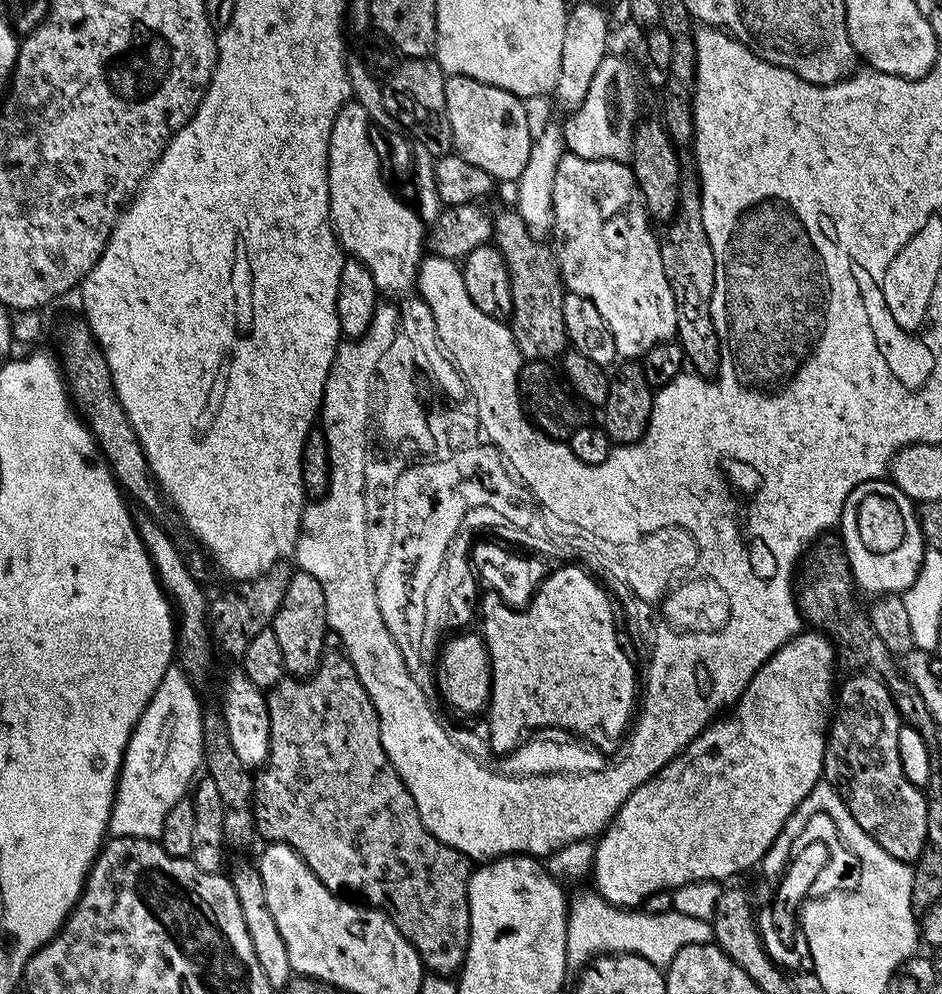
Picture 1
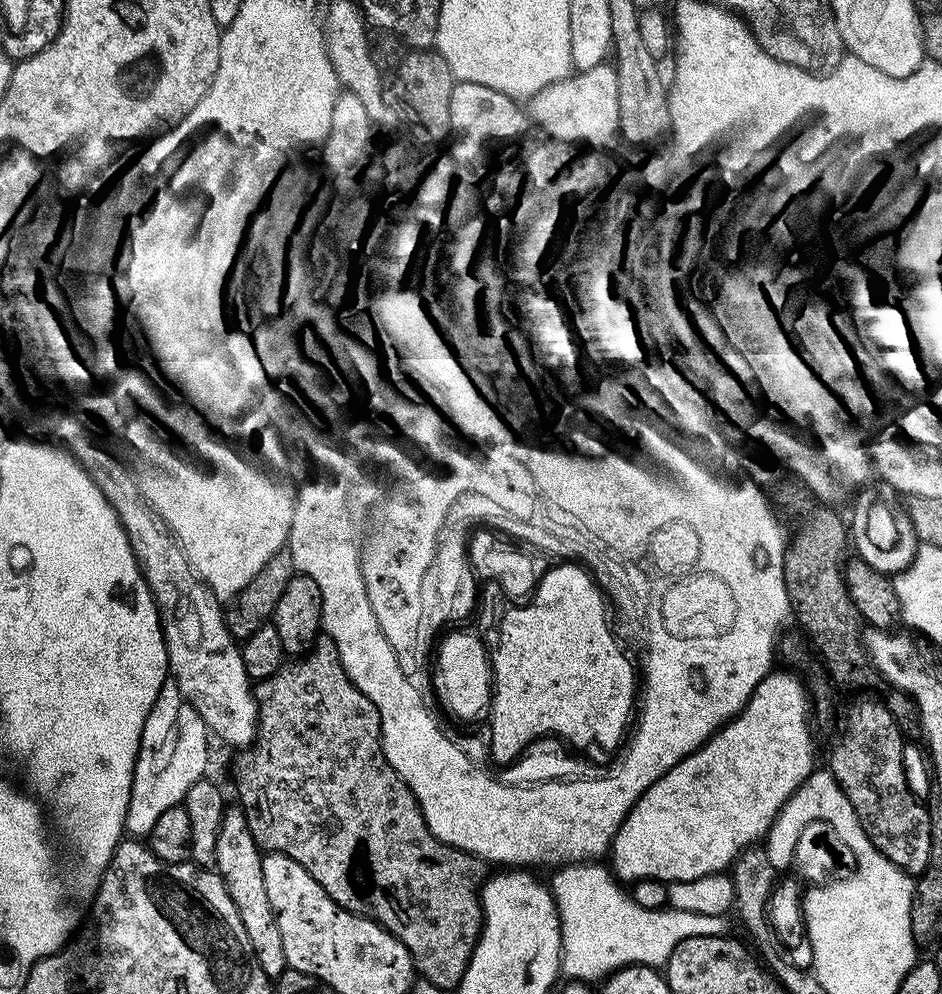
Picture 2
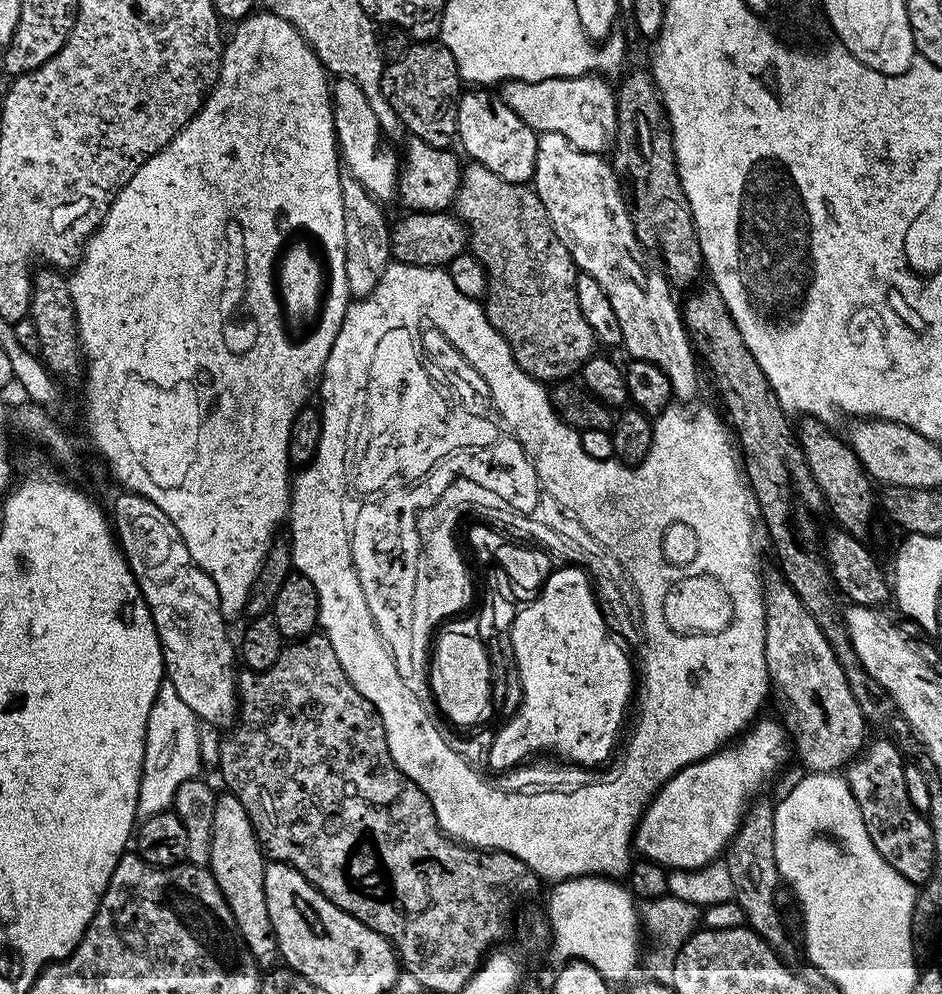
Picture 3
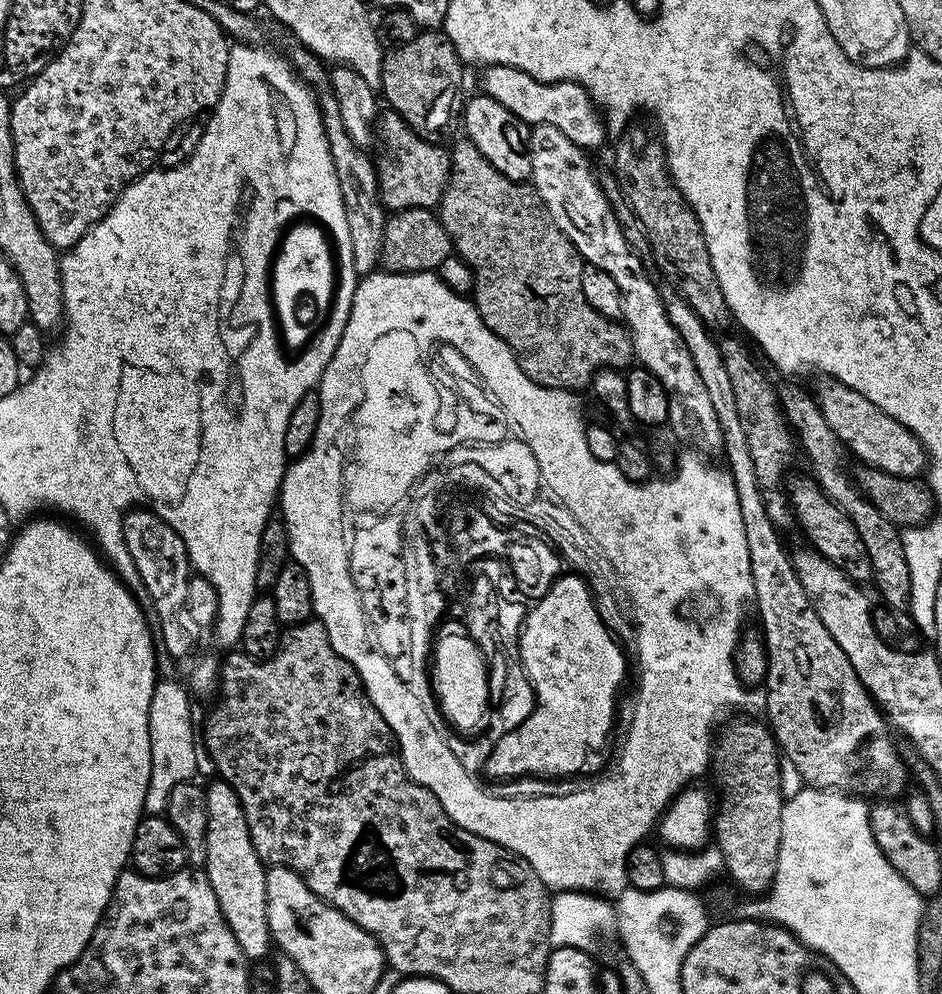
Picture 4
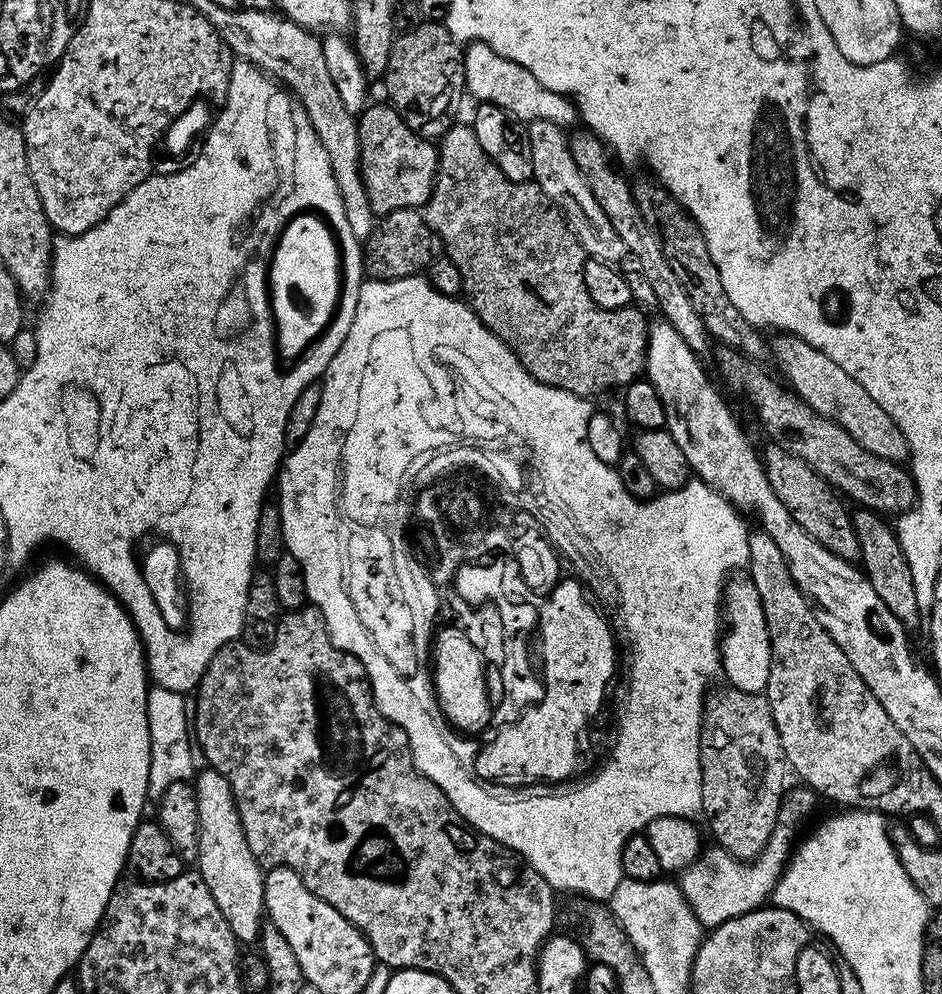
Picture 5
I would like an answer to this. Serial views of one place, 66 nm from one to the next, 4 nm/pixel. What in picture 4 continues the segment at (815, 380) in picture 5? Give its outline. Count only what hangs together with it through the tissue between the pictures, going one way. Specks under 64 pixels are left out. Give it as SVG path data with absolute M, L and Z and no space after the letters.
M820 378L814 390L814 399L820 407L822 417L830 426L834 434L843 444L843 447L853 452L863 465L877 468L886 474L916 478L925 471L926 449L921 437L913 429L907 428L898 418L886 414L870 398L858 394L850 386L840 380Z

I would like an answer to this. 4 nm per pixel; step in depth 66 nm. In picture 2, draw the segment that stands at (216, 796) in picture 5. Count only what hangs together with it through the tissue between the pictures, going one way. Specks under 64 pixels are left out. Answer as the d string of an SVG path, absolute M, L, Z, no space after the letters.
M225 807L222 826L218 830L215 871L220 873L230 898L234 898L234 906L238 906L238 918L242 918L246 938L250 938L250 946L254 950L254 958L258 958L258 966L262 966L269 978L275 978L283 974L288 963L286 950L282 950L282 934L278 930L276 915L272 912L270 898L266 898L266 882L262 878L263 861L262 850L250 834L243 808Z

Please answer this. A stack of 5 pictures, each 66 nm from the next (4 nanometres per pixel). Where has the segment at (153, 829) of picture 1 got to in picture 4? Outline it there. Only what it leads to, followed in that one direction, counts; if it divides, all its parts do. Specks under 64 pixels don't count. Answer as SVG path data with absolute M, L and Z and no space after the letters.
M164 678L157 679L156 685L154 686L154 694L150 698L150 742L152 743L152 761L150 762L150 782L148 783L148 789L146 790L146 798L144 799L144 811L148 814L160 814L167 809L168 799L170 798L170 790L174 790L174 786L178 786L182 782L193 779L197 774L196 772L196 748L198 752L198 736L192 733L192 704L193 701L190 699L190 692L183 683L180 684L176 680L164 680Z

